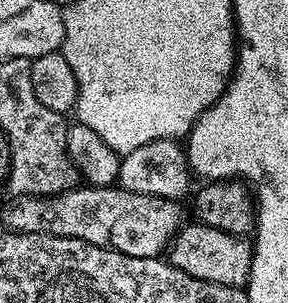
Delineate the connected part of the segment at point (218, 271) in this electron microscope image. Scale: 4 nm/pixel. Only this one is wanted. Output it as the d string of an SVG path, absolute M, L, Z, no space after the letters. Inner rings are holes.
M181 225L180 231L176 233L166 251L167 261L171 262L174 268L186 272L186 276L194 276L210 284L247 287L252 263L252 242L247 237L227 234L218 228L191 225Z

